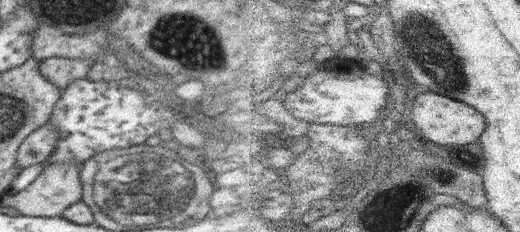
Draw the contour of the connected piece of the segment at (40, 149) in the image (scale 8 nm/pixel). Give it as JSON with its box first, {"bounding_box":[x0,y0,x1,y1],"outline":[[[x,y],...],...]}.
{"bounding_box":[17,122,58,169],"outline":[[[50,122],[32,130],[18,148],[17,167],[24,169],[48,159],[56,149],[58,138],[58,132],[50,125]]]}

